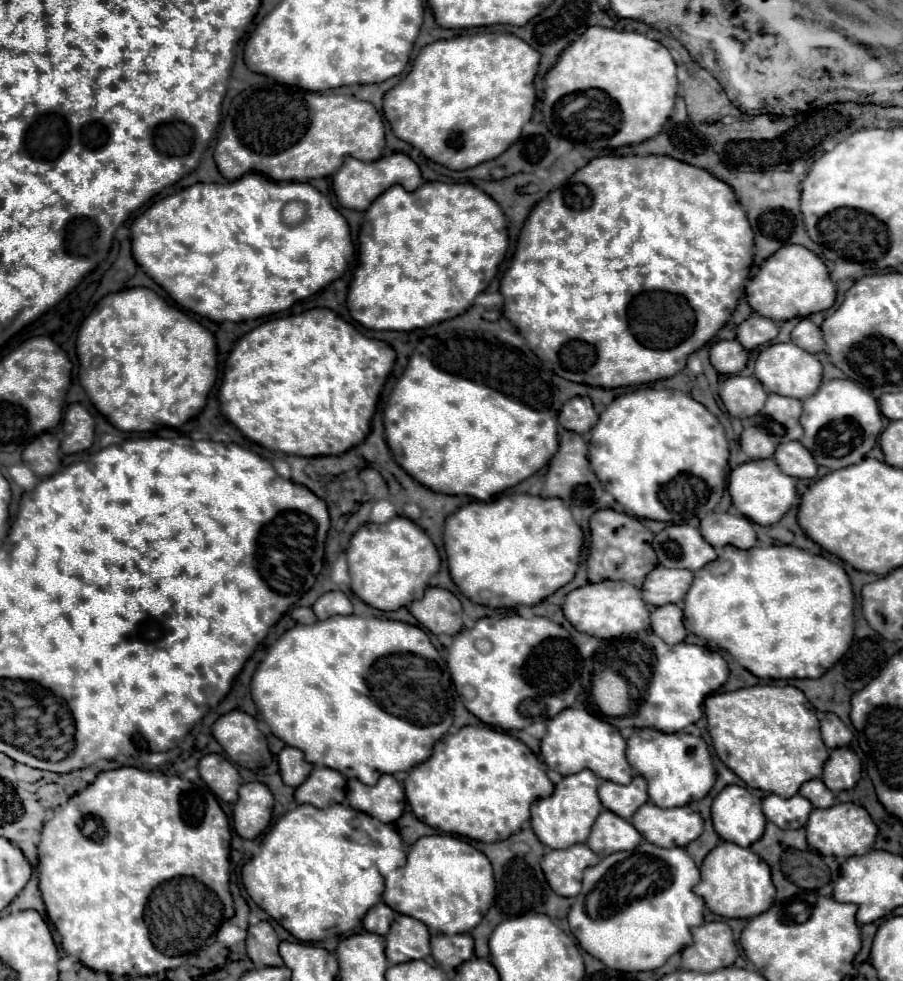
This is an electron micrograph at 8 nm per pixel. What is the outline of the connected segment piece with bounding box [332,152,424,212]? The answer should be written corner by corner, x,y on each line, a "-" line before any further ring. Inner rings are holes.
396,152
396,154
390,154
390,156
382,156
376,162
362,162
362,160
356,160
356,158
346,158
346,162
342,164
342,168
336,172
332,186
334,186
338,202
344,208
352,208
352,210
364,212
374,202
374,198
378,198
378,194
382,194
390,186
400,184
400,186
404,186
406,190
412,192
422,182
424,180
422,180
418,164
412,158
408,158
406,154

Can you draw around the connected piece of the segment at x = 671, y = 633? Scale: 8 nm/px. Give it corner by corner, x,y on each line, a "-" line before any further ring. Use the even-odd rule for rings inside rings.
676,604
660,606
652,612
652,630
656,636
660,636
666,644
678,644
684,642
688,630
684,628
684,612

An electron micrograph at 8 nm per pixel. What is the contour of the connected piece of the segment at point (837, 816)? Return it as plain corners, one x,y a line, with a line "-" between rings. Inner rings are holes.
840,802
840,804
834,804
832,808
826,808
826,810
814,808
810,818
808,818
806,832
808,832
810,846
814,850
818,850
820,854
848,858
848,856
854,856
854,854
866,854
874,846
878,828
872,822
870,814
862,806
852,804
852,802
848,802
848,804

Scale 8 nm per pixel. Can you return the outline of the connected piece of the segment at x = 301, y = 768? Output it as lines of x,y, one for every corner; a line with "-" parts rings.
286,746
280,750
278,766
280,766
280,776
282,776
284,784
294,786
294,788
300,786
314,768
310,762
304,760
304,754
292,746

